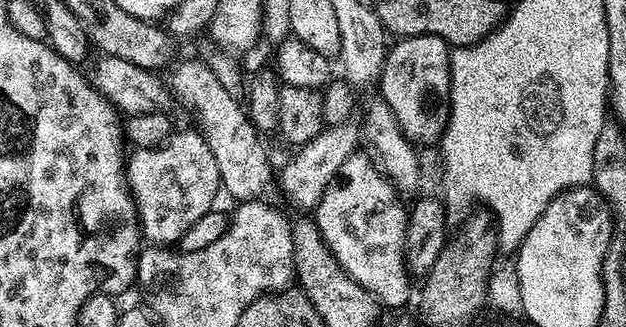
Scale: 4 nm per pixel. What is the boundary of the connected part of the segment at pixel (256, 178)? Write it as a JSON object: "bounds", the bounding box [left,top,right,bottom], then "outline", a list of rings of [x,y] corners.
{"bounds":[168,58,276,200],"outline":[[[194,58],[175,64],[174,71],[168,77],[168,85],[173,97],[177,101],[179,98],[198,117],[200,132],[212,148],[212,156],[216,156],[216,168],[220,168],[221,189],[225,193],[227,190],[237,200],[261,199],[265,195],[262,193],[266,185],[273,178],[275,181],[276,170],[270,167],[270,158],[262,147],[263,139],[251,124],[243,103],[237,102],[239,99],[230,94],[220,80],[216,80],[216,72],[212,72],[209,64],[197,62]]]}

